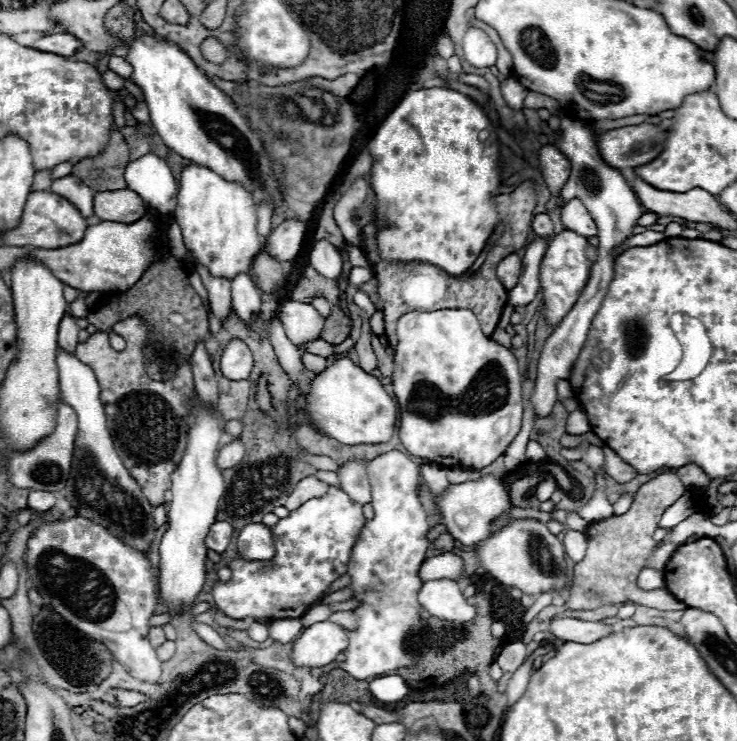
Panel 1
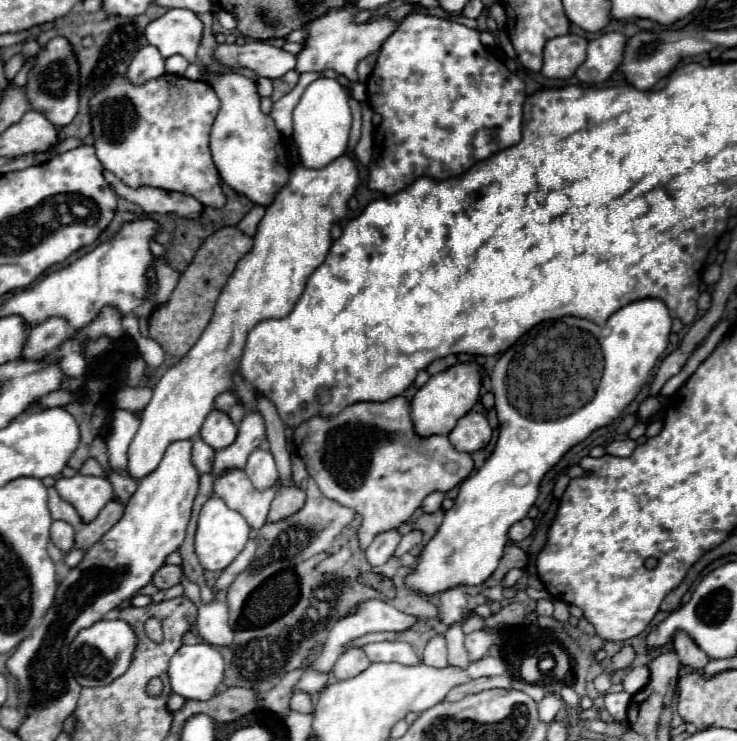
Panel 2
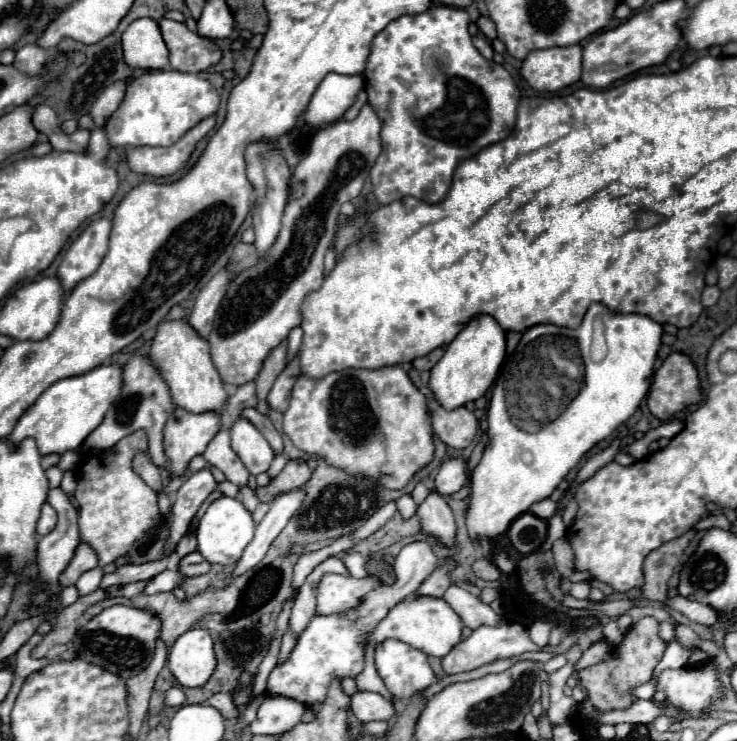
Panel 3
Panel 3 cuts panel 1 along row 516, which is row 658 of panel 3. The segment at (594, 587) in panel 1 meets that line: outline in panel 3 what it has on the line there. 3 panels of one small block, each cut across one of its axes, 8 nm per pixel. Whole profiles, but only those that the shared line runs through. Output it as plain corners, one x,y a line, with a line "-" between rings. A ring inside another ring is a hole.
638,620
622,638
622,642
612,648
612,656
604,662
598,662
594,666
588,666
580,670
580,684
588,692
588,702
594,706
598,712
608,712
608,710
624,710
634,702
630,696
630,688
636,688
644,682
650,680
654,666
662,658
666,650
666,644
658,636
658,622
656,620

